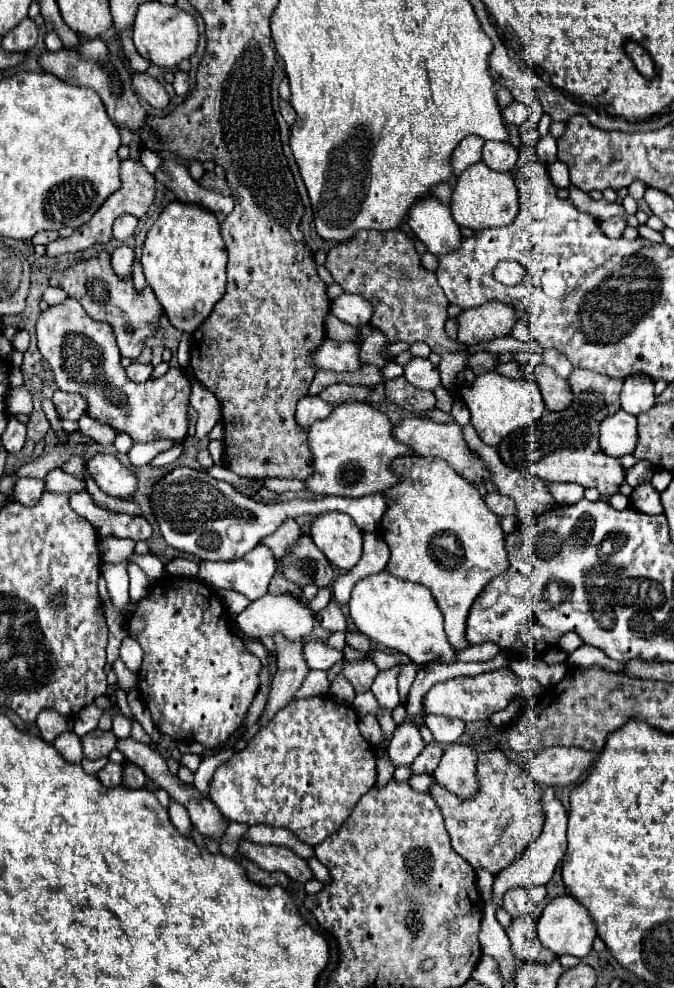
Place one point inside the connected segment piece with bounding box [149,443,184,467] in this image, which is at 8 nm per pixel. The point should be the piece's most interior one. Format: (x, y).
(165, 458)

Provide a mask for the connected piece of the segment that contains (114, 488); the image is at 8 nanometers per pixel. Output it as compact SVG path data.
M96 453L92 459L88 459L88 473L108 495L130 499L136 489L136 477L132 475L132 471L122 467L122 463L114 455Z

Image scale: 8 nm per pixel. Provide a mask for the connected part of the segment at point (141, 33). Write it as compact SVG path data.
M160 1L142 3L138 7L136 23L134 23L134 45L138 53L150 63L164 69L172 69L182 59L188 59L196 51L198 45L196 19L190 13L180 11L176 5L164 5Z

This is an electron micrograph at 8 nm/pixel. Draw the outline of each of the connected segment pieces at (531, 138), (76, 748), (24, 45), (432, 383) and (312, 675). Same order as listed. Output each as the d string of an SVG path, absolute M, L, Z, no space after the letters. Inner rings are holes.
M522 124L518 127L518 131L522 143L526 143L526 145L530 145L530 147L536 147L536 145L538 145L540 134L537 129L528 129Z
M72 731L62 733L60 737L56 737L56 741L52 743L56 747L56 751L64 757L66 763L80 763L82 761L82 745L80 745L80 737Z
M24 19L22 23L18 23L14 29L10 29L4 39L2 39L2 49L4 51L28 51L30 47L34 47L38 39L38 27L32 19Z
M412 357L404 365L404 377L410 385L426 391L432 391L440 385L438 367L434 367L428 359L422 359L422 357Z
M310 671L306 675L306 681L302 683L302 687L296 693L296 699L300 697L314 697L314 695L326 695L330 687L328 675L326 671Z

